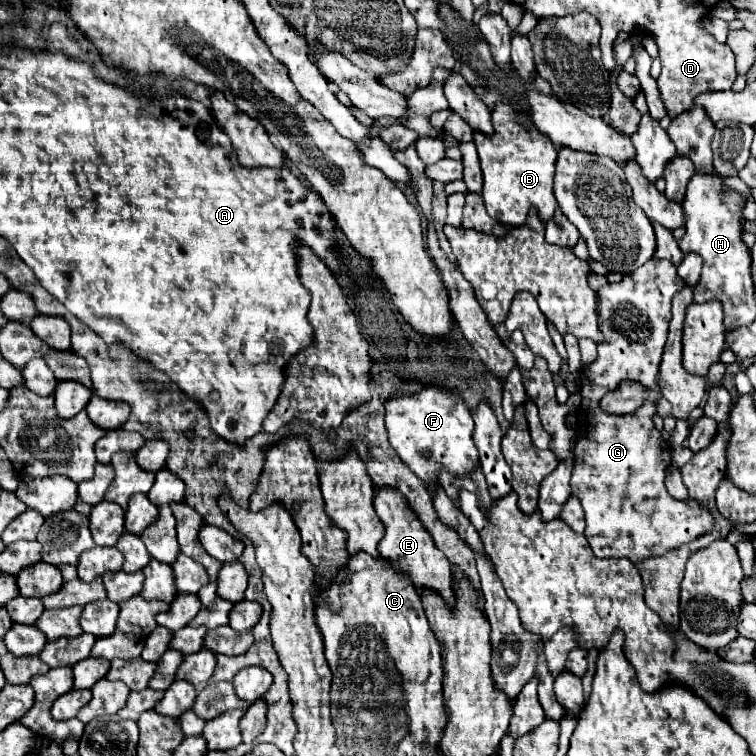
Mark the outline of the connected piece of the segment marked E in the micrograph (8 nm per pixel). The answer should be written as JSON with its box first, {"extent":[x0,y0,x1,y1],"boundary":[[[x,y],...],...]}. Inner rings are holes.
{"extent":[374,486,454,602],"boundary":[[[390,486],[378,488],[376,494],[374,494],[374,506],[376,506],[376,514],[380,516],[380,520],[384,524],[384,530],[386,530],[384,538],[378,544],[380,556],[388,558],[394,568],[400,568],[406,574],[410,574],[416,588],[424,586],[424,588],[430,588],[430,590],[438,590],[438,594],[442,594],[442,598],[446,598],[446,602],[452,602],[454,596],[452,596],[452,568],[450,568],[450,562],[434,546],[430,534],[426,532],[426,528],[420,522],[420,518],[416,516],[416,512],[410,508],[404,494],[390,488]]]}

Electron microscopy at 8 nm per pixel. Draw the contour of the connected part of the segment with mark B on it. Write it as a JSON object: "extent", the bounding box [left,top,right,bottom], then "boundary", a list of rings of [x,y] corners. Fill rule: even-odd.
{"extent":[474,102,558,228],"boundary":[[[498,102],[492,110],[494,134],[488,136],[484,132],[474,132],[474,144],[478,152],[481,170],[484,172],[484,196],[486,210],[492,218],[504,222],[508,228],[522,226],[526,222],[528,210],[538,208],[542,222],[548,222],[558,204],[552,190],[554,180],[554,164],[556,164],[556,148],[542,132],[536,130],[534,122],[528,116],[518,116],[514,108],[506,102]],[[512,148],[514,156],[512,158]]]}

